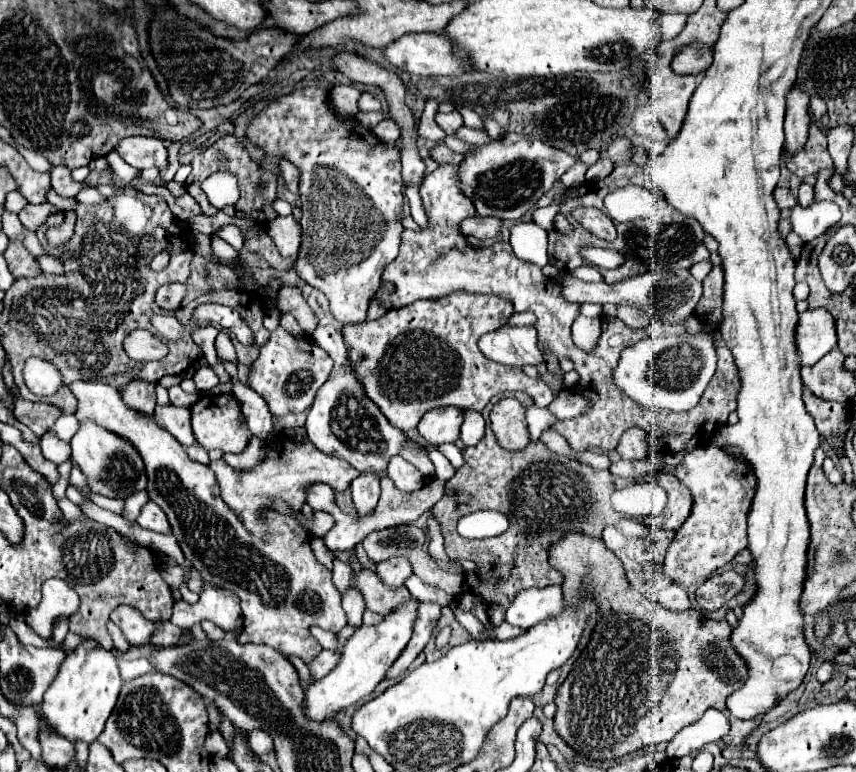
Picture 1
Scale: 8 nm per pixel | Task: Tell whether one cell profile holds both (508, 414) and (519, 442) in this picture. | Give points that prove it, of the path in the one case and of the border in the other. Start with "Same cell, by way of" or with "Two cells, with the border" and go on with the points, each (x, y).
Same cell, by way of (511, 428)

